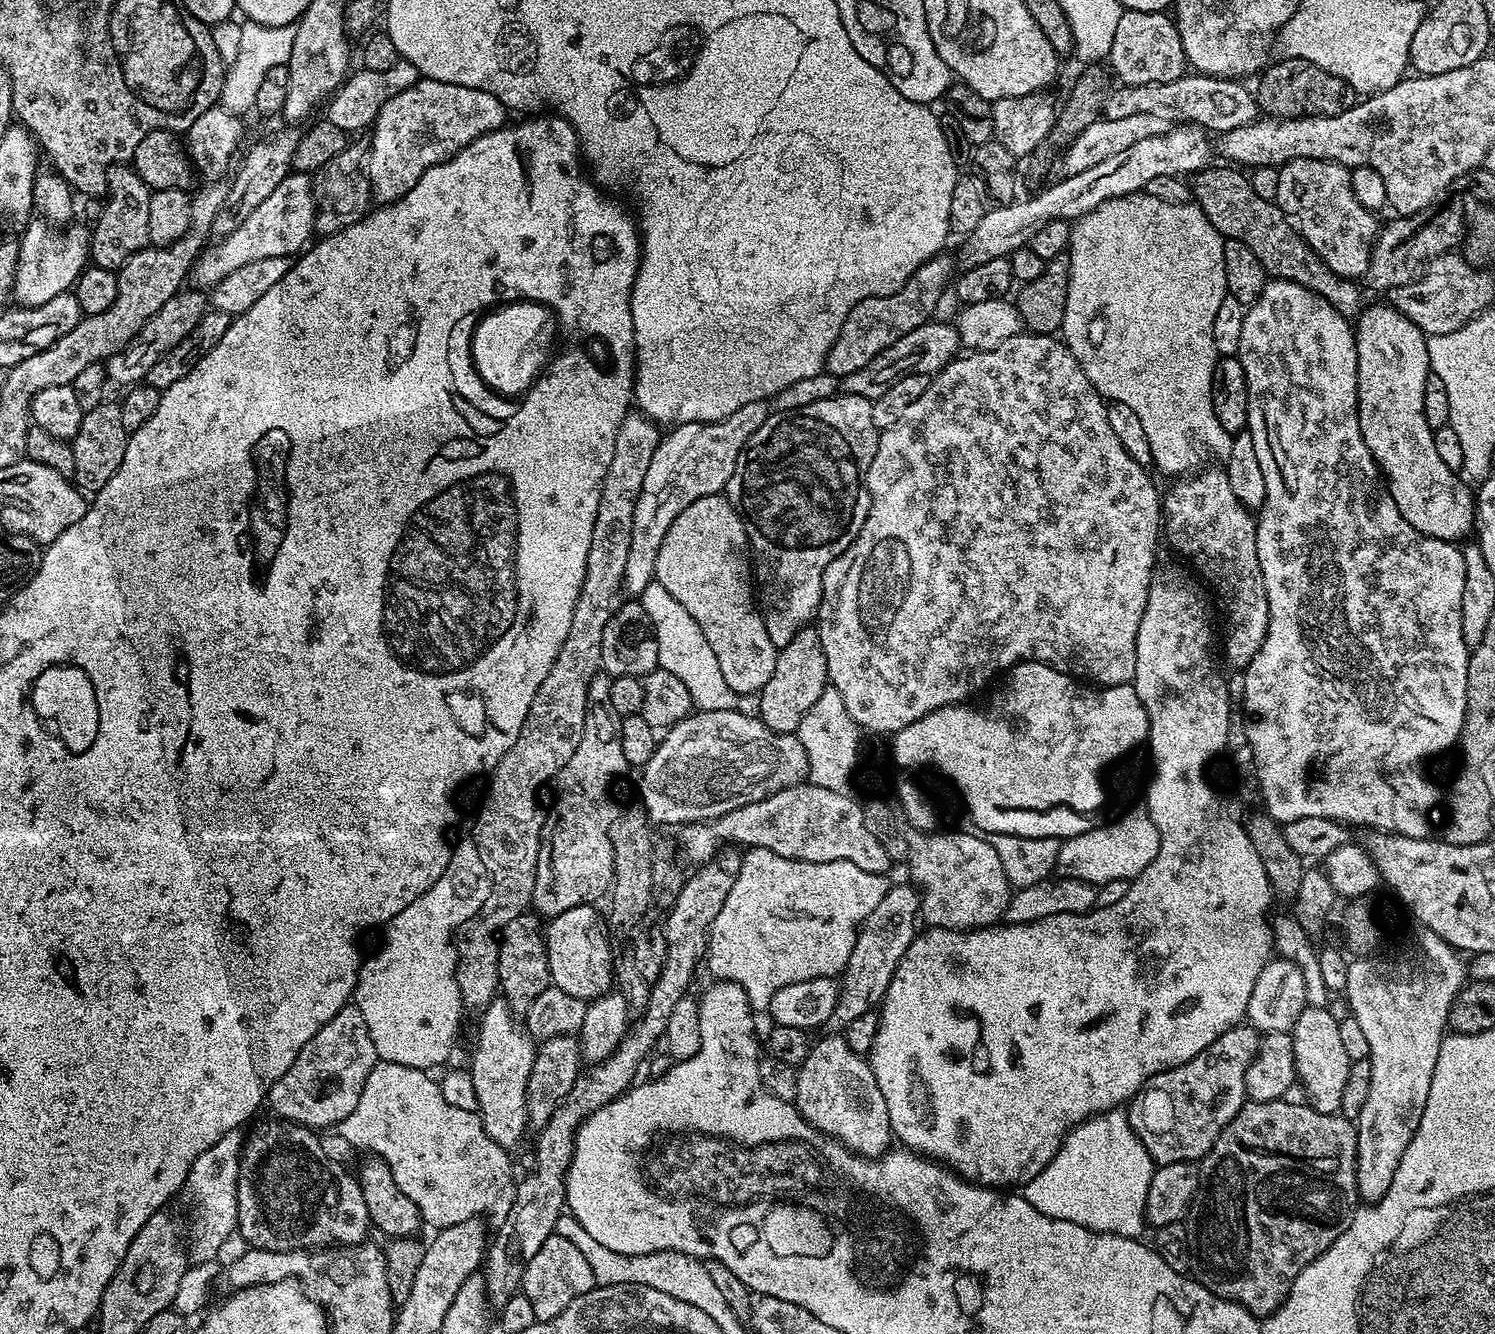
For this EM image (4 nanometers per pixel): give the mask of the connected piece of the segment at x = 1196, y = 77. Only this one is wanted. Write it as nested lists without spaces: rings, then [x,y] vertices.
[[[1185,74],[1174,82],[1146,82],[1146,86],[1130,86],[1120,84],[1113,87],[1104,103],[1103,119],[1131,118],[1134,114],[1158,114],[1158,118],[1166,118],[1170,122],[1193,123],[1212,134],[1238,130],[1238,126],[1253,124],[1258,119],[1258,105],[1251,87],[1236,78],[1226,76],[1206,76],[1203,74]]]

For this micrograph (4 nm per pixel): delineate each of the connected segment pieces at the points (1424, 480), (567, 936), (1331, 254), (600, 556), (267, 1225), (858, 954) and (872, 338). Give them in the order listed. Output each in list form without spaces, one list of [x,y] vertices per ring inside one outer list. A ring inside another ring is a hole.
[[[1367,308],[1359,313],[1354,324],[1358,354],[1358,422],[1362,438],[1386,477],[1388,493],[1394,498],[1394,506],[1398,506],[1402,518],[1406,518],[1406,522],[1410,522],[1414,530],[1432,538],[1463,541],[1474,532],[1476,497],[1473,489],[1470,490],[1463,484],[1465,481],[1458,473],[1450,470],[1446,462],[1442,462],[1438,446],[1434,446],[1434,430],[1426,422],[1424,395],[1430,375],[1428,337],[1422,329],[1414,326],[1410,317],[1403,316],[1396,308]]]
[[[579,904],[547,921],[543,933],[548,948],[551,983],[574,998],[591,1002],[613,991],[612,948],[605,921],[592,904]]]
[[[1298,158],[1280,168],[1278,194],[1275,203],[1280,205],[1285,216],[1299,224],[1300,237],[1305,244],[1320,255],[1320,260],[1335,276],[1346,280],[1356,280],[1363,277],[1368,270],[1368,263],[1372,257],[1372,246],[1378,235],[1377,213],[1370,211],[1358,198],[1352,189],[1352,174],[1349,169],[1333,160],[1315,160],[1314,158]]]
[[[639,410],[629,411],[622,426],[618,426],[618,442],[614,442],[614,459],[610,462],[610,470],[606,470],[602,498],[594,501],[592,512],[594,534],[590,538],[590,554],[586,554],[586,574],[582,582],[582,590],[578,594],[578,602],[572,605],[570,634],[566,642],[562,642],[562,650],[558,650],[558,658],[554,658],[554,666],[550,666],[550,674],[546,674],[542,686],[535,688],[531,695],[532,705],[526,722],[516,736],[514,746],[510,746],[510,750],[505,755],[508,764],[512,766],[530,764],[532,768],[538,770],[538,776],[550,780],[560,773],[566,762],[570,762],[574,750],[578,750],[578,742],[582,738],[582,726],[586,722],[586,694],[590,690],[590,678],[594,678],[594,674],[602,668],[600,663],[602,630],[606,630],[606,622],[610,622],[610,618],[619,610],[622,603],[626,557],[630,555],[630,532],[634,530],[634,508],[638,496],[642,494],[642,482],[646,482],[646,469],[650,466],[650,458],[654,458],[654,450],[660,445],[661,439],[662,432],[656,421],[649,420]]]
[[[279,1118],[260,1124],[243,1141],[238,1178],[238,1218],[236,1232],[248,1248],[271,1252],[319,1250],[329,1246],[362,1244],[369,1239],[370,1221],[360,1181],[340,1164],[332,1164],[324,1144],[313,1129]]]
[[[908,882],[893,883],[888,889],[886,898],[882,898],[882,902],[878,902],[878,906],[870,910],[870,914],[860,925],[860,932],[856,935],[854,942],[854,950],[850,950],[850,958],[838,980],[840,993],[836,1009],[826,1023],[829,1029],[847,1028],[850,1022],[854,1022],[854,1018],[873,1011],[874,1006],[883,1001],[890,982],[898,970],[898,962],[902,962],[910,942],[918,934],[916,924],[918,925],[919,920],[919,891]]]
[[[948,254],[930,258],[904,283],[900,292],[889,296],[866,298],[862,302],[858,302],[858,306],[854,306],[854,310],[850,310],[850,314],[846,314],[846,322],[842,322],[842,330],[838,330],[838,338],[828,352],[826,371],[837,378],[854,374],[854,370],[862,370],[862,366],[866,366],[866,362],[878,358],[878,354],[882,354],[882,350],[894,346],[894,342],[898,342],[898,338],[906,338],[906,334],[910,334],[910,330],[918,330],[918,326],[929,323],[935,317],[932,315],[935,314],[936,307],[939,306],[940,299],[944,296],[944,287],[947,286],[948,279],[950,279],[949,284],[953,279],[952,264],[954,268],[953,257],[951,260]]]

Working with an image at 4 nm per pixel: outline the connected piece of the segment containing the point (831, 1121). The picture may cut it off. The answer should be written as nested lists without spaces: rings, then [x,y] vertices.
[[[828,1035],[832,1036],[824,1036],[809,1047],[806,1058],[796,1068],[798,1094],[795,1106],[808,1124],[828,1136],[835,1136],[852,1152],[879,1158],[894,1144],[886,1098],[882,1098],[882,1090],[878,1090],[874,1070],[867,1059],[855,1052],[843,1035]]]

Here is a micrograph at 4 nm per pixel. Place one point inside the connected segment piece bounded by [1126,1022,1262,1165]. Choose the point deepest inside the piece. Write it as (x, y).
(1178, 1115)

